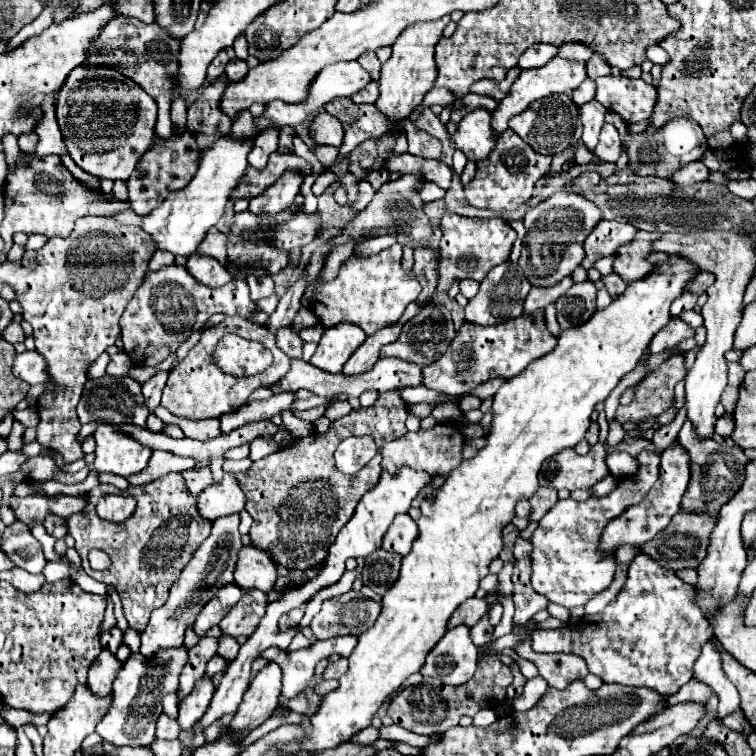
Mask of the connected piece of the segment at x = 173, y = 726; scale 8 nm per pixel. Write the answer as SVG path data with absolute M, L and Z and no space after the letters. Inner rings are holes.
M161 715L159 717L159 723L157 723L157 739L177 739L179 735L179 725L175 723L175 719L169 719L167 715Z

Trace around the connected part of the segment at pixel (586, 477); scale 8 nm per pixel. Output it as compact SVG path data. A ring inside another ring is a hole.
M597 443L587 455L577 455L573 449L563 449L561 453L545 459L543 471L539 471L539 485L555 487L557 491L589 489L607 475L607 451L601 443Z

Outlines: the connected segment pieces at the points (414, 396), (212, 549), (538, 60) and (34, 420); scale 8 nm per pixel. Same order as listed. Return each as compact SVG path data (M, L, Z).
M423 385L421 387L409 387L409 389L403 389L399 393L407 403L433 403L437 399L449 399L449 395L435 393L435 391L427 389L427 387L423 387Z
M235 513L235 515L215 519L211 535L195 551L191 561L185 565L181 577L173 583L167 603L151 613L151 621L147 629L141 633L141 649L139 649L141 655L149 659L157 655L161 649L179 647L183 643L185 629L195 621L203 603L207 603L207 599L211 599L211 595L215 595L215 591L223 583L233 583L233 569L235 569L237 553L241 547L243 543L241 543L241 533L239 533L239 515Z
M535 43L535 47L527 49L527 51L521 55L517 67L521 67L521 69L541 67L541 65L547 63L551 57L555 57L557 51L559 51L559 47L555 47L555 45L551 45L551 43Z
M13 409L11 415L13 415L13 419L19 421L26 428L36 427L39 423L39 416L37 413L23 413L23 411Z

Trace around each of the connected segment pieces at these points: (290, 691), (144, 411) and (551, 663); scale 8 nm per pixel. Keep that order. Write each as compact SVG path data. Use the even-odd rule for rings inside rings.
M349 635L349 637L333 637L327 641L317 641L315 645L307 647L307 649L297 649L293 653L285 653L277 647L269 647L261 653L261 657L279 663L279 667L283 669L281 695L293 699L309 687L313 669L321 659L325 659L333 653L337 653L341 657L349 657L353 649L355 649L355 637Z
M125 375L125 377L103 377L103 383L87 383L83 389L83 399L79 401L77 415L81 423L91 423L91 421L111 421L111 423L135 423L135 425L145 425L149 409L143 403L141 395L141 385Z
M531 637L517 643L513 649L519 657L537 665L539 675L551 687L567 687L571 679L585 679L589 669L587 663L579 655L565 655L565 653L537 653L531 649Z

